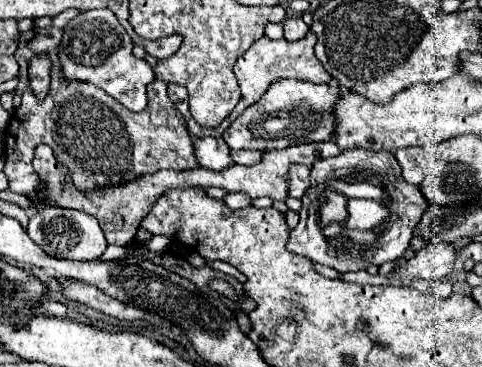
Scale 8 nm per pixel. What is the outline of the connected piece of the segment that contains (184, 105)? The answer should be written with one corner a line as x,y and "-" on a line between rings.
168,84
168,96
174,102
176,110
184,118
190,118
190,114
188,114
188,92
182,90
182,86
178,86
178,84

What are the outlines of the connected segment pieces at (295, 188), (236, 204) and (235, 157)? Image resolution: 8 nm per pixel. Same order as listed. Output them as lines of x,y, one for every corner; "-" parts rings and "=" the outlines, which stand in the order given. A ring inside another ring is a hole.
292,164
292,168
288,170
288,194
292,198
302,198
302,194
308,190
308,186
310,186
308,176
310,176
308,166
=
226,194
222,200
224,200
224,204
226,204
228,208
240,210
240,208
250,206
250,200
252,200
252,198
248,198
248,196
244,196
244,194
=
232,150
230,158
234,164
244,164
244,166
252,166
256,164
256,160
260,160
260,152
256,150

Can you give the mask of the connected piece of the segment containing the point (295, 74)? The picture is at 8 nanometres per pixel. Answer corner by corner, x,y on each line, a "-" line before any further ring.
310,30
302,40
296,40
296,42
288,42
284,38
280,40
270,40
268,36
262,36
260,40
256,40
236,62
234,66
234,74
238,78
238,84
240,84
240,90
242,90
242,96
240,96
240,102
238,106
230,112
230,116
216,128
204,128
200,126
196,120
186,120
188,124
188,130
192,136
196,138
204,138
204,136
222,136
222,132
252,104
256,104
260,100
260,96
268,90
268,86
276,80
282,80
282,78
294,78
294,80
302,80
302,82
314,82
314,84
328,84
332,80
332,76
324,70
324,66
320,64
320,60
316,58
314,54
314,44
316,44
316,36
314,32

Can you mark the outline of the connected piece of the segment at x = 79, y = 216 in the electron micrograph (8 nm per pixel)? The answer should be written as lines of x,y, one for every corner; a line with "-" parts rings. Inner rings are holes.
44,208
38,210
28,224
28,236
50,256
68,258
68,260
98,260
108,242
102,234
98,220
80,210
64,210
64,208

